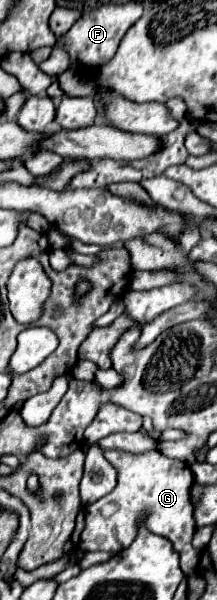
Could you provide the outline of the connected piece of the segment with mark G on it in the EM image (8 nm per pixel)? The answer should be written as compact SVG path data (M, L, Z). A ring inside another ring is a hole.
M106 449L104 457L118 471L118 485L112 493L86 507L86 529L80 537L80 549L120 553L120 549L126 549L136 539L138 527L142 523L152 533L164 535L174 543L174 549L182 557L182 571L186 575L196 573L200 551L190 543L196 531L192 517L194 509L190 503L190 487L194 483L190 465L178 459L168 459L158 449L144 453ZM142 517L144 521L140 521Z

